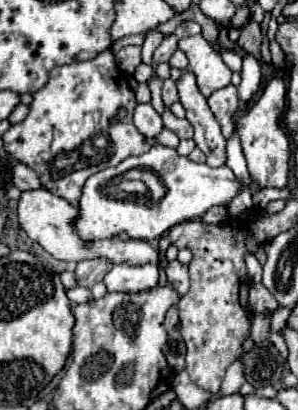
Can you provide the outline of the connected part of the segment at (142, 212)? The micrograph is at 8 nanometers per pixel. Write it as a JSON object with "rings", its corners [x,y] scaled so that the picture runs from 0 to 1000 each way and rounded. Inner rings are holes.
{"rings":[[[510,354],[510,363],[463,383],[430,383],[403,402],[349,412],[322,427],[309,427],[268,480],[268,529],[248,539],[248,554],[275,583],[315,588],[315,583],[362,583],[409,563],[423,563],[443,583],[490,583],[523,588],[544,578],[544,568],[570,563],[584,549],[624,544],[638,534],[671,534],[698,510],[711,505],[765,505],[772,490],[819,466],[819,446],[785,432],[785,422],[765,407],[711,412],[691,398],[651,398],[631,383],[604,383],[591,363]],[[416,398],[483,398],[483,412],[510,412],[523,427],[537,427],[557,476],[537,495],[477,490],[463,480],[430,485],[383,485],[349,476],[349,456],[396,427],[416,422]]]}

